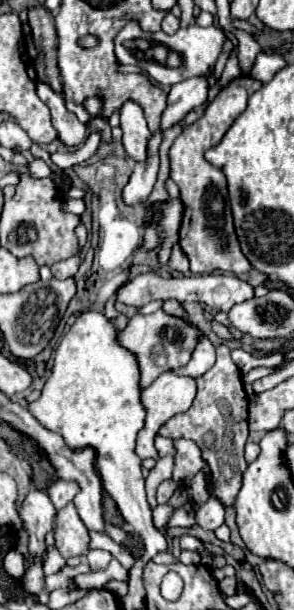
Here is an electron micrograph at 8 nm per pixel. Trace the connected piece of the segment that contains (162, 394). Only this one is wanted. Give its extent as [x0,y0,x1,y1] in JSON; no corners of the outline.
[135,372,195,460]

